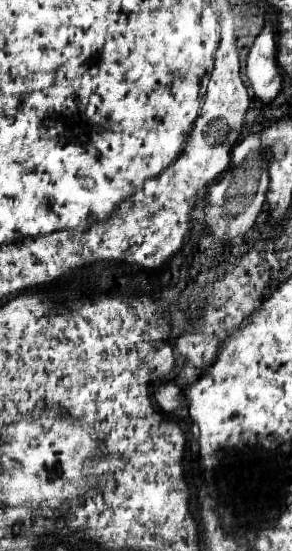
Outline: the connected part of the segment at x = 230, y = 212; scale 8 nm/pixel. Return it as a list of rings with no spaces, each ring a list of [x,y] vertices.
[[[249,133],[241,143],[233,147],[229,169],[223,173],[219,181],[215,181],[209,187],[209,193],[205,197],[205,201],[209,203],[209,209],[205,209],[205,219],[211,235],[219,237],[221,241],[229,241],[253,227],[265,203],[265,193],[269,185],[267,169],[269,169],[269,157],[261,145],[261,139],[257,133]]]

